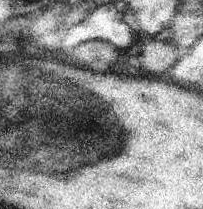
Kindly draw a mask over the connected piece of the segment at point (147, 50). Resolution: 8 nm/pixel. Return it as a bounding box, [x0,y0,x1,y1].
[137,37,178,76]

